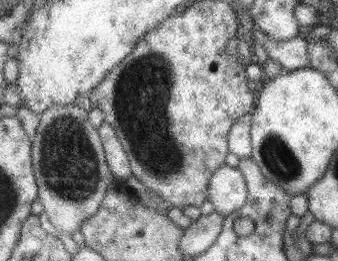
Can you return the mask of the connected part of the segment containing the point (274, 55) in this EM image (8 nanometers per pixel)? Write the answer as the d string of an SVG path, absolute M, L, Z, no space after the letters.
M254 28L252 39L264 47L270 59L280 63L283 71L289 72L309 67L308 42L303 34L294 36L288 41L278 41L264 35L260 29Z

